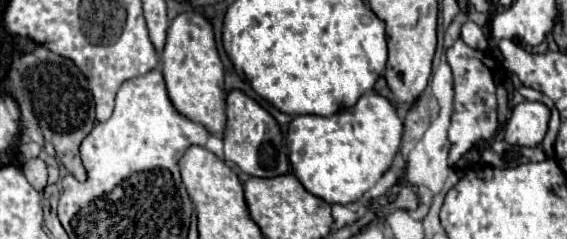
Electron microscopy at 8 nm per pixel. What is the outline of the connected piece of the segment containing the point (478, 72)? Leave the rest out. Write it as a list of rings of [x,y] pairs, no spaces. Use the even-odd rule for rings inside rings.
[[[460,38],[446,50],[446,60],[454,80],[454,104],[450,116],[450,154],[448,162],[454,166],[478,140],[488,140],[498,130],[496,118],[496,72],[498,66],[480,50],[472,50]]]

